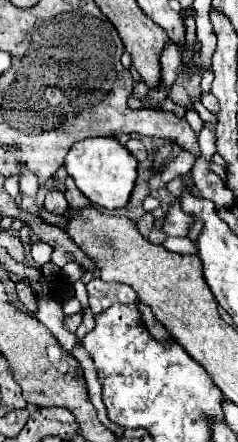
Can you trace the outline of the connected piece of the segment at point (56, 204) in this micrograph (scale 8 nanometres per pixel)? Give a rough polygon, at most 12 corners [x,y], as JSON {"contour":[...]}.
{"contour":[[52,190],[46,196],[44,208],[56,216],[64,216],[68,202],[64,194]]}

